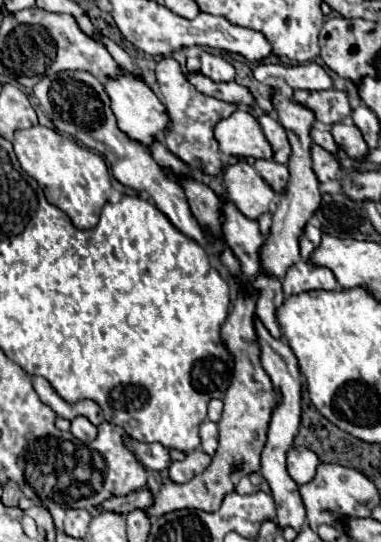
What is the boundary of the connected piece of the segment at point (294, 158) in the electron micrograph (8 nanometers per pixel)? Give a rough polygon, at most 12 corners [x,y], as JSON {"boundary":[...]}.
{"boundary":[[273,89],[291,143],[289,183],[259,249],[261,271],[283,279],[321,205],[311,163],[315,113]]}

